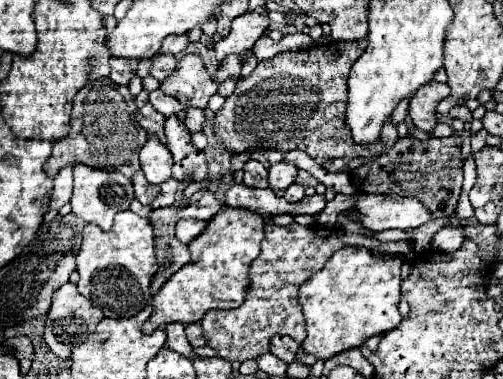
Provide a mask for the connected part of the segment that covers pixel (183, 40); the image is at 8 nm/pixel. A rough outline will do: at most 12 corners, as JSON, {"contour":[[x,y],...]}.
{"contour":[[187,34],[167,36],[161,52],[183,52],[191,40]]}

